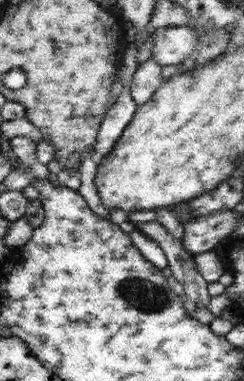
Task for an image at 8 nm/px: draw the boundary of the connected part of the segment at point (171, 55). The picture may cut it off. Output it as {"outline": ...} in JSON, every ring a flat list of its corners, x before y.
{"outline":[[186,24,164,25,154,29,154,35,150,37,150,57,161,66,186,59,192,50,196,32]]}

